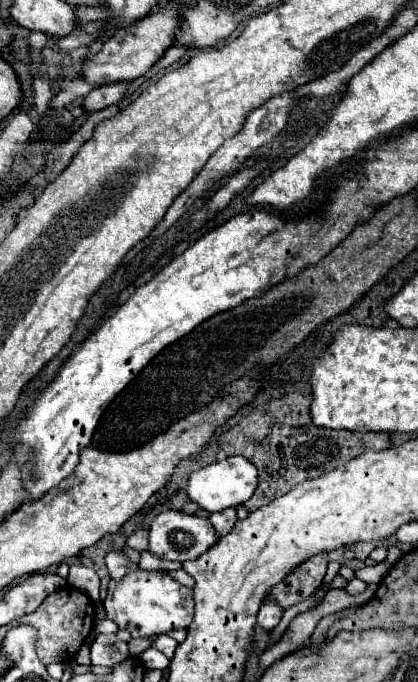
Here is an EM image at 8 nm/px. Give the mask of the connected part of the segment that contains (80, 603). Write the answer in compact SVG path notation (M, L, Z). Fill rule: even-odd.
M63 587L51 593L31 615L27 615L27 625L37 629L35 651L45 665L51 663L65 663L73 661L83 641L89 637L95 621L95 607L93 601L75 587Z

